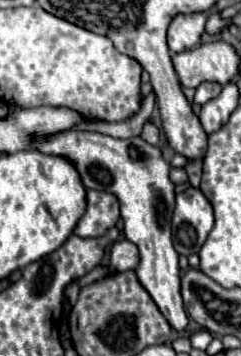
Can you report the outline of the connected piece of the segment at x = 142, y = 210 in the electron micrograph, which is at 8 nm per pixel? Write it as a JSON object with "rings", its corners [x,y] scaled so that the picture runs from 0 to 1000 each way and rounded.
{"rings":[[[278,365],[203,393],[137,399],[154,421],[212,438],[278,444],[336,494],[353,528],[436,534],[494,556],[510,657],[577,697],[577,742],[560,770],[585,803],[618,820],[685,899],[718,927],[759,933],[784,893],[743,826],[743,713],[718,697],[710,607],[726,584],[726,522],[701,506],[701,461],[676,449],[651,410],[610,404],[593,388],[461,388],[411,371],[311,371]]]}

